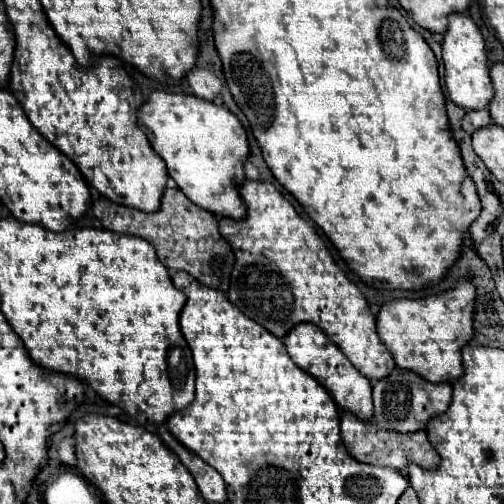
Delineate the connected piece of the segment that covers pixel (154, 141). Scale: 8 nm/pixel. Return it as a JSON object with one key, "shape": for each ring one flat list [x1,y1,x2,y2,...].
{"shape":[[153,91,149,95,149,101,139,109,139,127,145,131,155,153,165,161,171,179,195,205,219,217,245,219,245,203,239,195,239,189,245,181,243,167,249,157,249,141,241,121,227,107,219,107,211,101,185,93]]}

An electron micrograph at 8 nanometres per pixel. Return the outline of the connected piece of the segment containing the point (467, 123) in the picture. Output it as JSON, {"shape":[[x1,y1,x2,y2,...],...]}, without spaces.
{"shape":[[479,109,479,111,467,111,467,115,463,117,463,129,467,133,475,133,481,127,491,125,491,115,487,109]]}

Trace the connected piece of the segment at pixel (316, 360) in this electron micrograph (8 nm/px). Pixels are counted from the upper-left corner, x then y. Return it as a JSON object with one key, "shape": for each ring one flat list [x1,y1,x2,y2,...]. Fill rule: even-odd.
{"shape":[[313,323,297,325,293,331,289,331,289,335,283,339,283,343,289,351,289,357,329,391,329,395,335,399,335,403,339,405,341,411,353,413,355,417,359,417,363,421,373,419,373,399,371,399,369,379,365,379,351,365,351,361,341,353,341,349,335,343,331,343,317,325,313,325]]}

